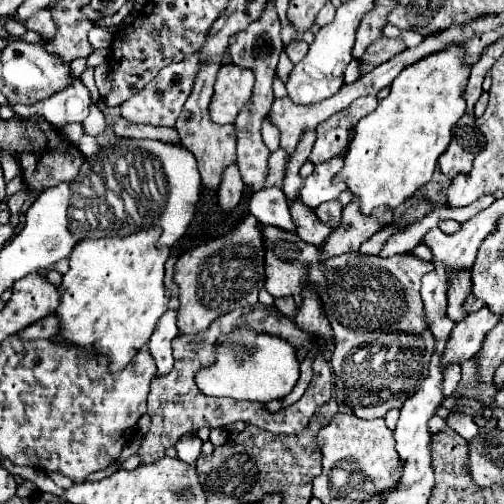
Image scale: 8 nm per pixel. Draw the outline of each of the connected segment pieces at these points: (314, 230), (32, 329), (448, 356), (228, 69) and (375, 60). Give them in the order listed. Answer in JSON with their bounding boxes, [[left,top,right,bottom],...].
[[291,200,331,246],[17,316,59,340],[439,308,499,368],[209,64,255,124],[361,38,405,74]]

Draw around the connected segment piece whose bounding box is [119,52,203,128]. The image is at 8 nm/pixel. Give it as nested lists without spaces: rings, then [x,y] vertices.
[[[195,52],[195,54],[187,56],[185,60],[181,60],[177,64],[169,64],[167,68],[163,68],[159,72],[159,76],[155,76],[155,80],[151,80],[141,92],[133,94],[129,100],[125,100],[119,106],[121,116],[127,118],[129,122],[135,122],[135,124],[151,124],[151,126],[167,126],[167,128],[173,128],[175,126],[175,120],[179,118],[179,112],[183,110],[185,100],[189,98],[189,94],[193,90],[193,82],[197,78],[201,60],[203,60],[201,54]]]

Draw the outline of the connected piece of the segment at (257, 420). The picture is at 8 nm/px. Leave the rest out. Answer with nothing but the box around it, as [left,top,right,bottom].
[139,334,331,464]

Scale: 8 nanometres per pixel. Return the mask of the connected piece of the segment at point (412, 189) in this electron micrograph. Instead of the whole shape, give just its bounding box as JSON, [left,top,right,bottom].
[335,46,469,216]

